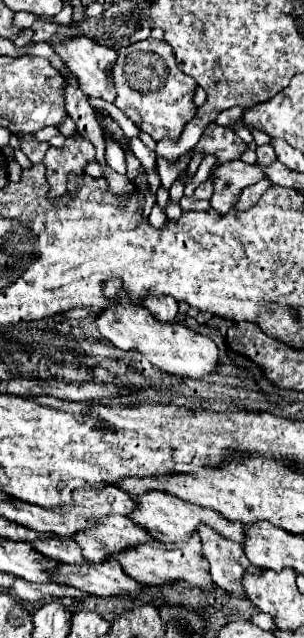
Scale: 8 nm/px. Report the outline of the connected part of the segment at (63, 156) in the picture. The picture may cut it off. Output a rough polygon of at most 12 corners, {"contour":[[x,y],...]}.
{"contour":[[69,137],[45,153],[49,197],[67,193],[67,175],[83,173],[95,147]]}

